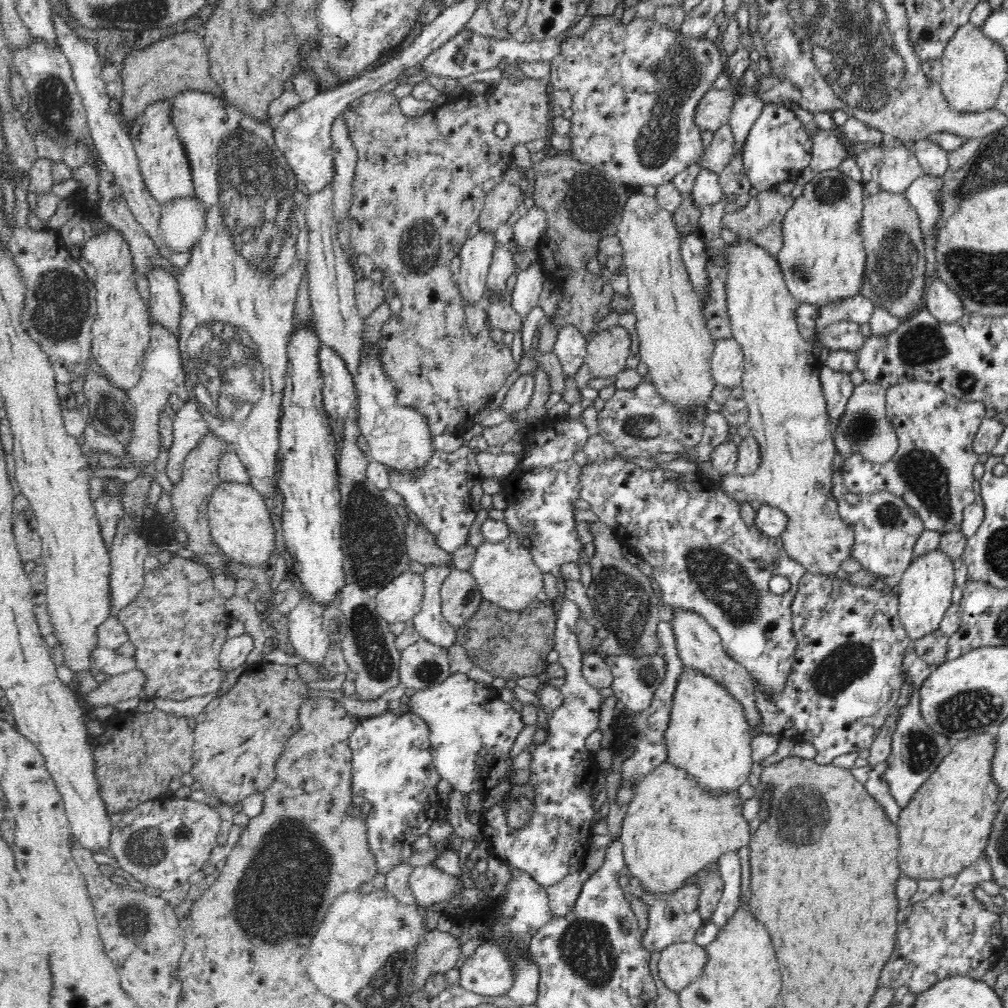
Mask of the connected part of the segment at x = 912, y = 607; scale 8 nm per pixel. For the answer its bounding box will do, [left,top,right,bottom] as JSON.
[899,551,955,641]

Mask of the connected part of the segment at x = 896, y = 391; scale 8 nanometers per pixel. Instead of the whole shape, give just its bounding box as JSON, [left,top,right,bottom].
[840,381,987,536]

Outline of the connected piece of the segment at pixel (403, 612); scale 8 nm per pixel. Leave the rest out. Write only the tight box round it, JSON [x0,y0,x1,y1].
[377,571,424,624]

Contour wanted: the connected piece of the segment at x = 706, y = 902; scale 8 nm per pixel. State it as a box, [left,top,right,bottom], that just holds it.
[688,868,724,922]

